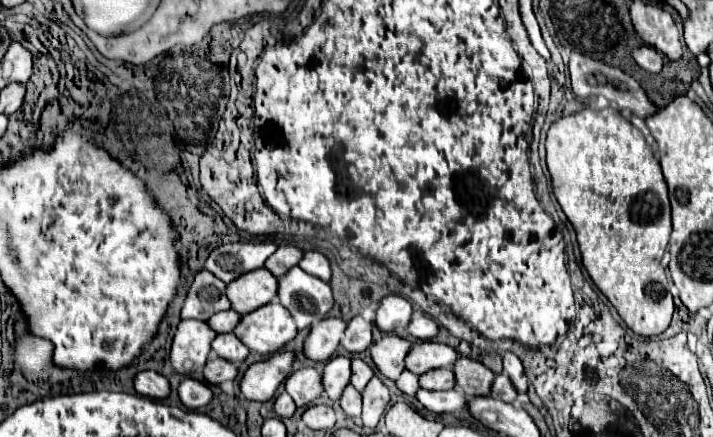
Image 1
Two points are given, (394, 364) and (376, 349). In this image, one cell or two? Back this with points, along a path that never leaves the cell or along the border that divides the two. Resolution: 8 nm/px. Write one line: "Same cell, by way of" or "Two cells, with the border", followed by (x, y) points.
Same cell, by way of (384, 359)

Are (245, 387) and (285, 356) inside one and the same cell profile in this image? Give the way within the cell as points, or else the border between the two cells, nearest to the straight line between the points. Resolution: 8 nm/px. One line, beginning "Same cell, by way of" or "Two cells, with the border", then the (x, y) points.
Same cell, by way of (267, 374)

